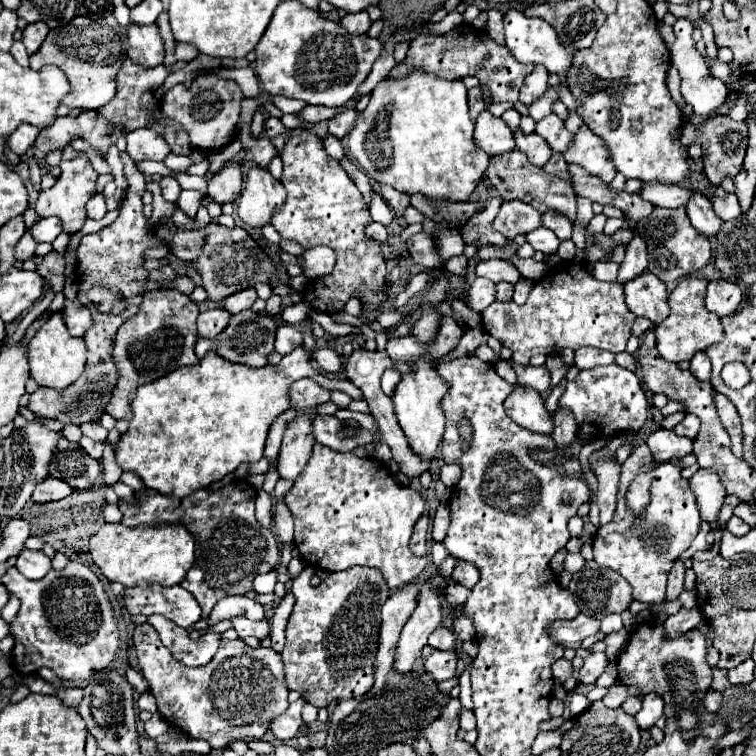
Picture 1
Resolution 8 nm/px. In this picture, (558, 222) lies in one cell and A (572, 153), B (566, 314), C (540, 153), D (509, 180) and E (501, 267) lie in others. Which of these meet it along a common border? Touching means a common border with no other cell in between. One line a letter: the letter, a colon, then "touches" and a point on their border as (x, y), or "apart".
A: apart
B: apart
C: apart
D: touches (560, 213)
E: apart

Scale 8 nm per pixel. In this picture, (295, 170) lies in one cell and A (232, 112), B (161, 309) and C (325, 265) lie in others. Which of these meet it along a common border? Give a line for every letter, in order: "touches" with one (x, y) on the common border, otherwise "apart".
A: apart
B: apart
C: touches (334, 255)

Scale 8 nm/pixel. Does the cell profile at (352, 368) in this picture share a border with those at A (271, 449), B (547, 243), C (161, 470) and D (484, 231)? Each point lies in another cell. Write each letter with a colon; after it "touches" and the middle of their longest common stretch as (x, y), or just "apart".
A: apart
B: apart
C: touches (351, 384)
D: apart

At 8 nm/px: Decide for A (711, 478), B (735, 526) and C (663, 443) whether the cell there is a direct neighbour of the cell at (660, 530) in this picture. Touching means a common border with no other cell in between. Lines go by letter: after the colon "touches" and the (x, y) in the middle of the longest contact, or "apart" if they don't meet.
A: touches (696, 500)
B: apart
C: touches (653, 457)

